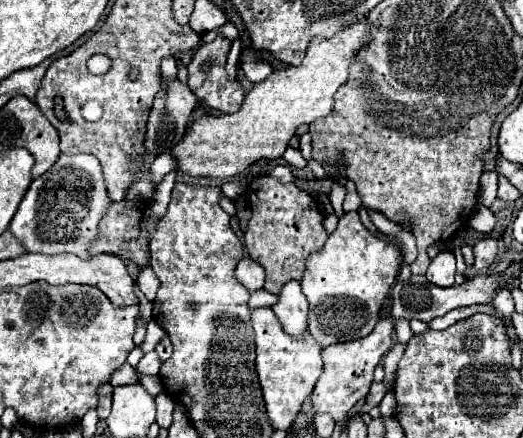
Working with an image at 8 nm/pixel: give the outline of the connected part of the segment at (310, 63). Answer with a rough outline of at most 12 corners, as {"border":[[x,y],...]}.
{"border":[[367,20],[313,38],[237,112],[195,120],[177,170],[225,180],[331,112]]}

